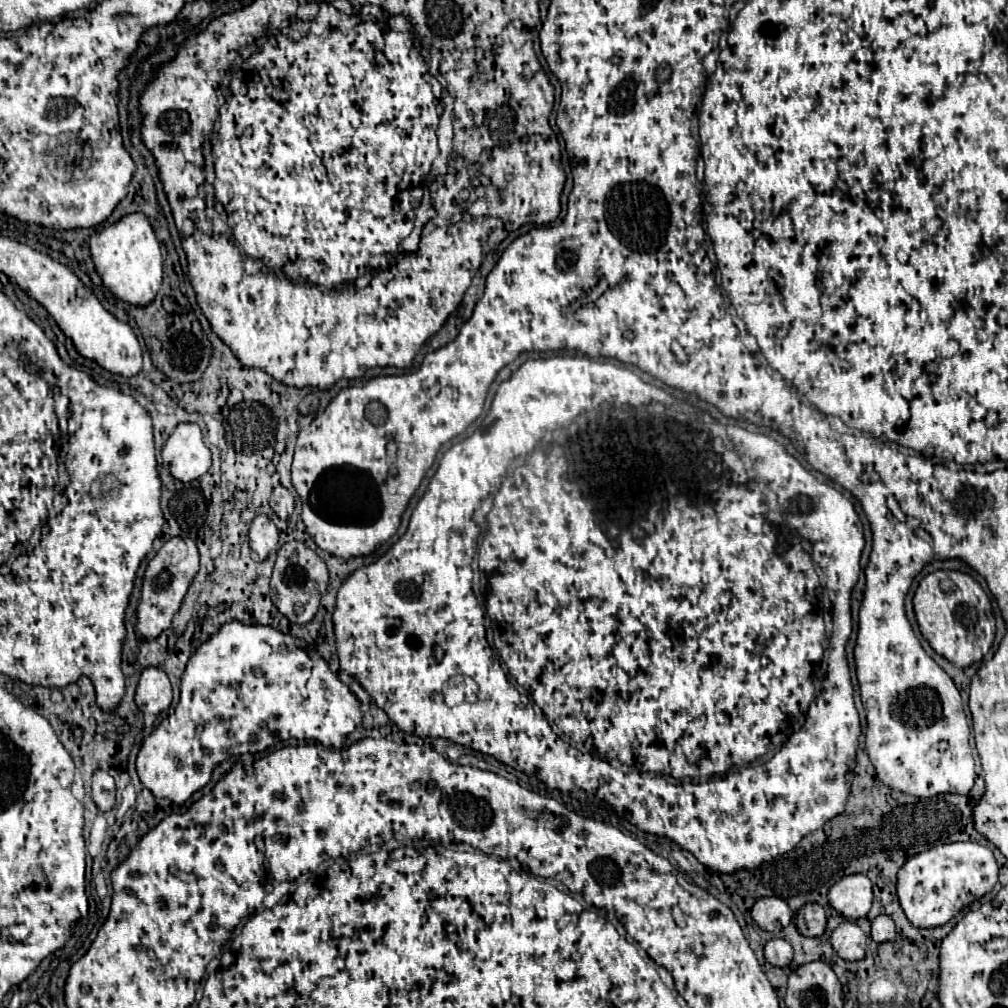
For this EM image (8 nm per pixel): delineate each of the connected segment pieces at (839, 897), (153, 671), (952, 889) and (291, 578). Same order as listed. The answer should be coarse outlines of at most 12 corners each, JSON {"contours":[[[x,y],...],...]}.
{"contours":[[[843,877],[829,889],[831,907],[847,919],[867,917],[873,883]],[[163,669],[141,673],[135,703],[143,713],[171,705],[171,683]],[[939,844],[899,871],[917,927],[939,927],[989,893],[987,845]],[[311,547],[277,551],[271,597],[291,623],[315,617],[329,581]]]}

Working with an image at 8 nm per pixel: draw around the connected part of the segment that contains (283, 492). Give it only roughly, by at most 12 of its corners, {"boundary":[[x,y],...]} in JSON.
{"boundary":[[283,485],[273,489],[271,507],[281,519],[293,513],[295,497]]}

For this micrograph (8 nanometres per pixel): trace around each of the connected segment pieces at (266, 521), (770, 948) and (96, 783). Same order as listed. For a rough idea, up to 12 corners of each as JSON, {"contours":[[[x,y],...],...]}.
{"contours":[[[267,515],[253,519],[249,543],[259,559],[279,549],[279,531]],[[785,939],[765,943],[765,959],[775,967],[793,961],[793,947]],[[107,771],[93,775],[91,797],[99,811],[115,805],[115,781]]]}

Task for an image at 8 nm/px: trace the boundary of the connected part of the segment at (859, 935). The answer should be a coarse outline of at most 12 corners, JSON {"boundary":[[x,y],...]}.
{"boundary":[[845,921],[833,931],[831,945],[841,959],[859,961],[867,935]]}

